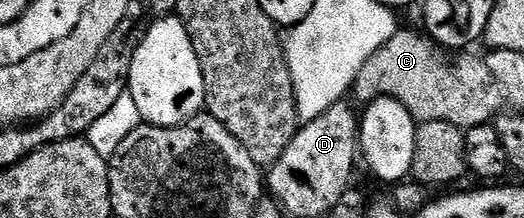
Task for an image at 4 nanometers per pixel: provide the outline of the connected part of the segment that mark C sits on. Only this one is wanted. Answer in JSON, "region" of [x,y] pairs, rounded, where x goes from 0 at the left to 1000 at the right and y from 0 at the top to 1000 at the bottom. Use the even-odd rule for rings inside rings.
{"region":[[[763,133],[704,261],[674,372],[672,445],[681,445],[689,477],[719,450],[746,450],[760,491],[775,500],[796,569],[851,560],[889,601],[901,578],[939,564],[958,509],[962,450],[943,390],[924,271],[889,243],[874,252],[870,284],[857,294],[824,239],[824,206],[809,161],[798,156]],[[918,394],[926,394],[926,431]]]}

